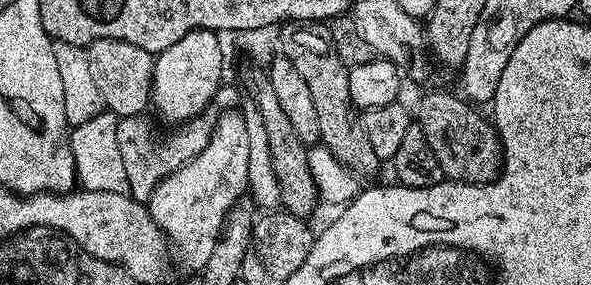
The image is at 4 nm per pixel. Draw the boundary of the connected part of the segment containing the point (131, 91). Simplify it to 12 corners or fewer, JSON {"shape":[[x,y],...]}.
{"shape":[[97,38],[86,47],[104,107],[122,118],[151,102],[156,57]]}

